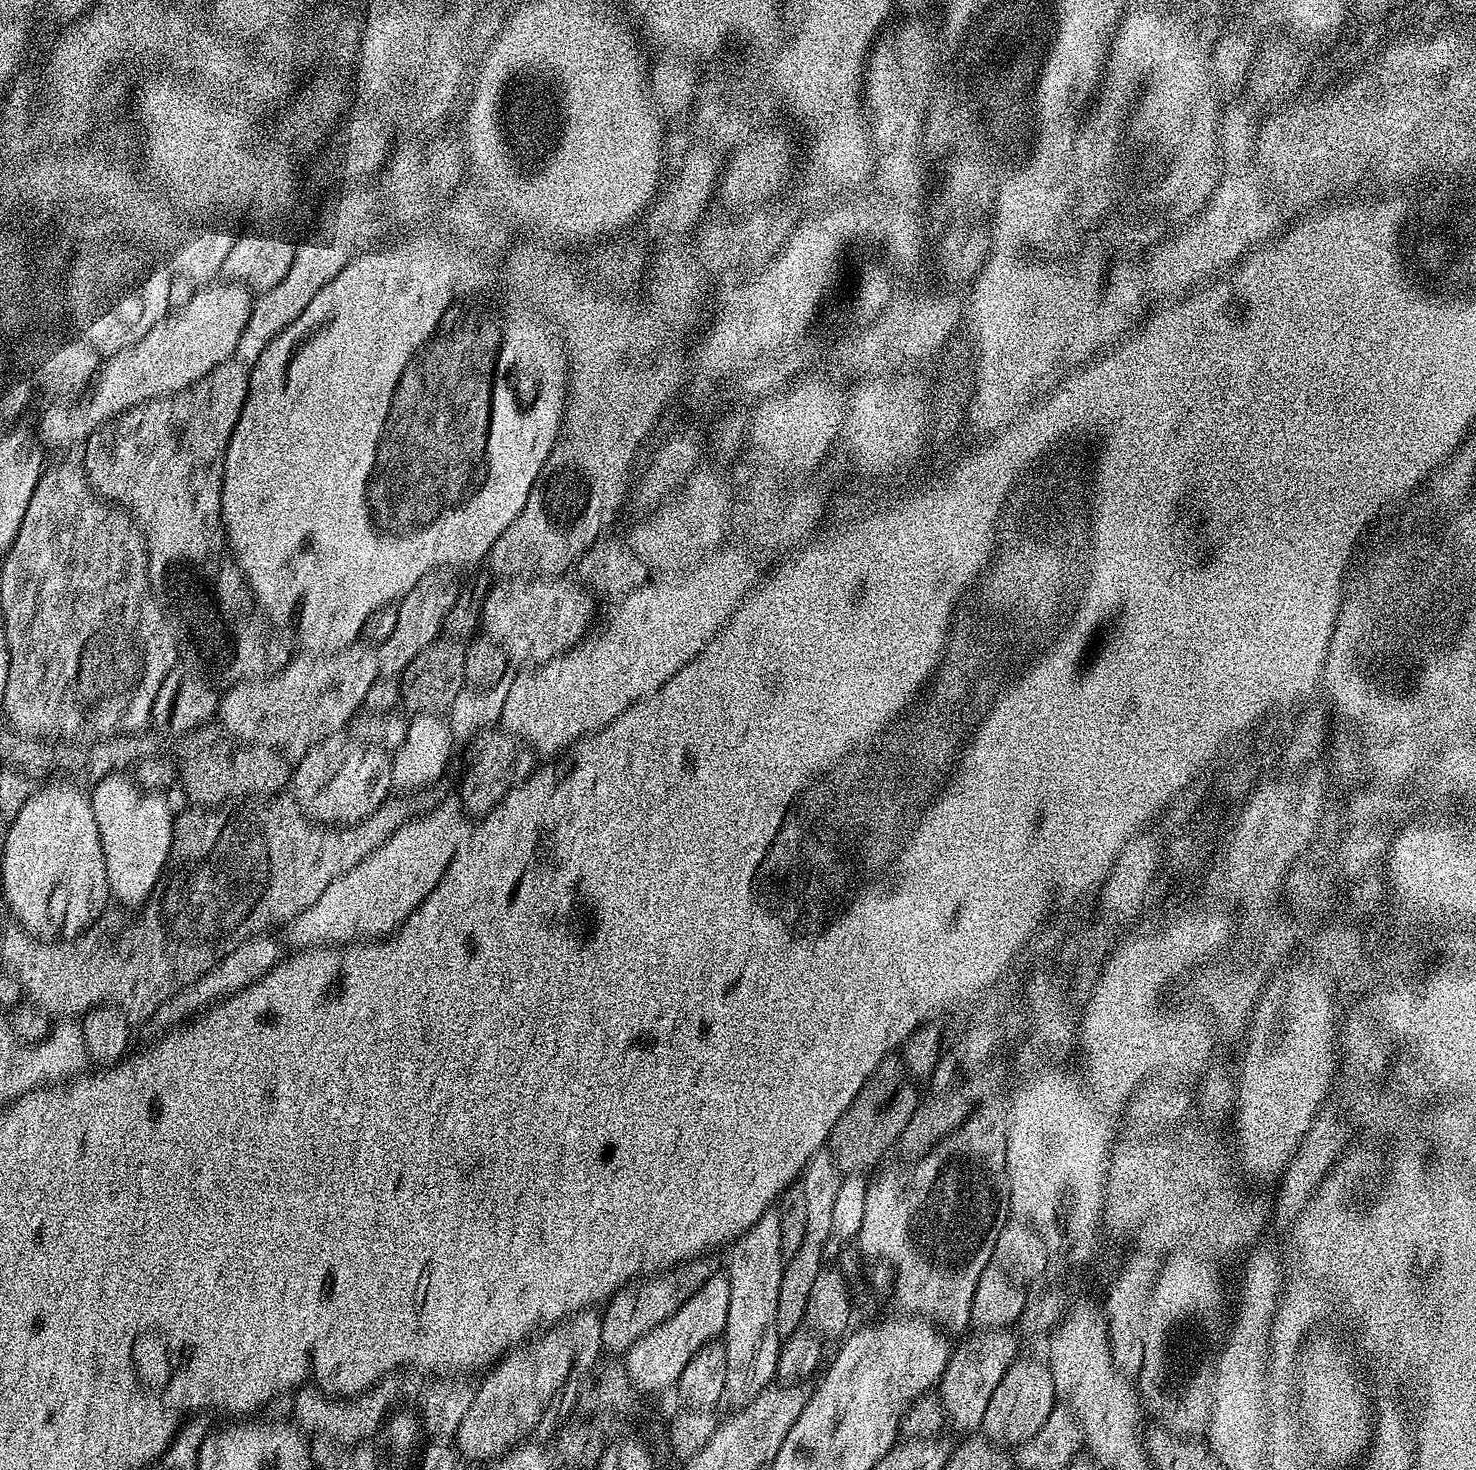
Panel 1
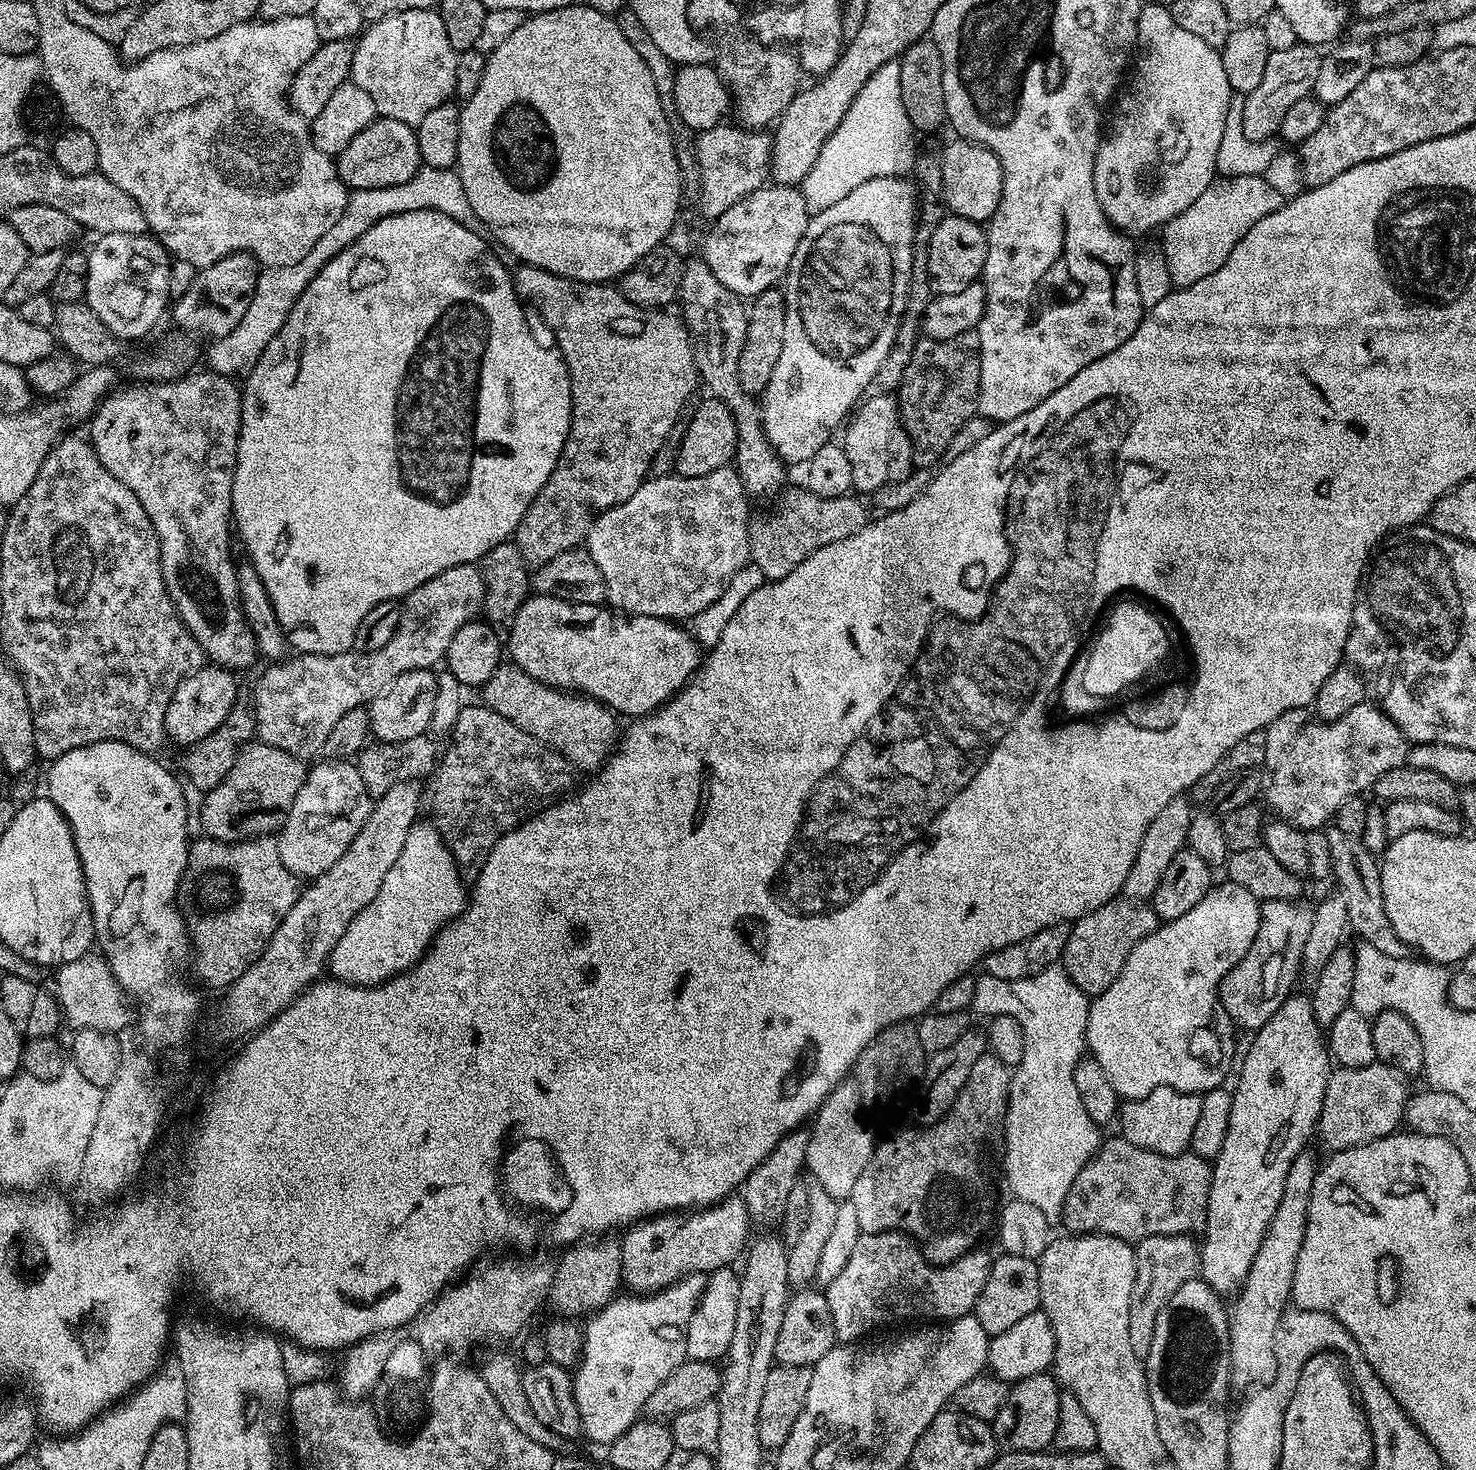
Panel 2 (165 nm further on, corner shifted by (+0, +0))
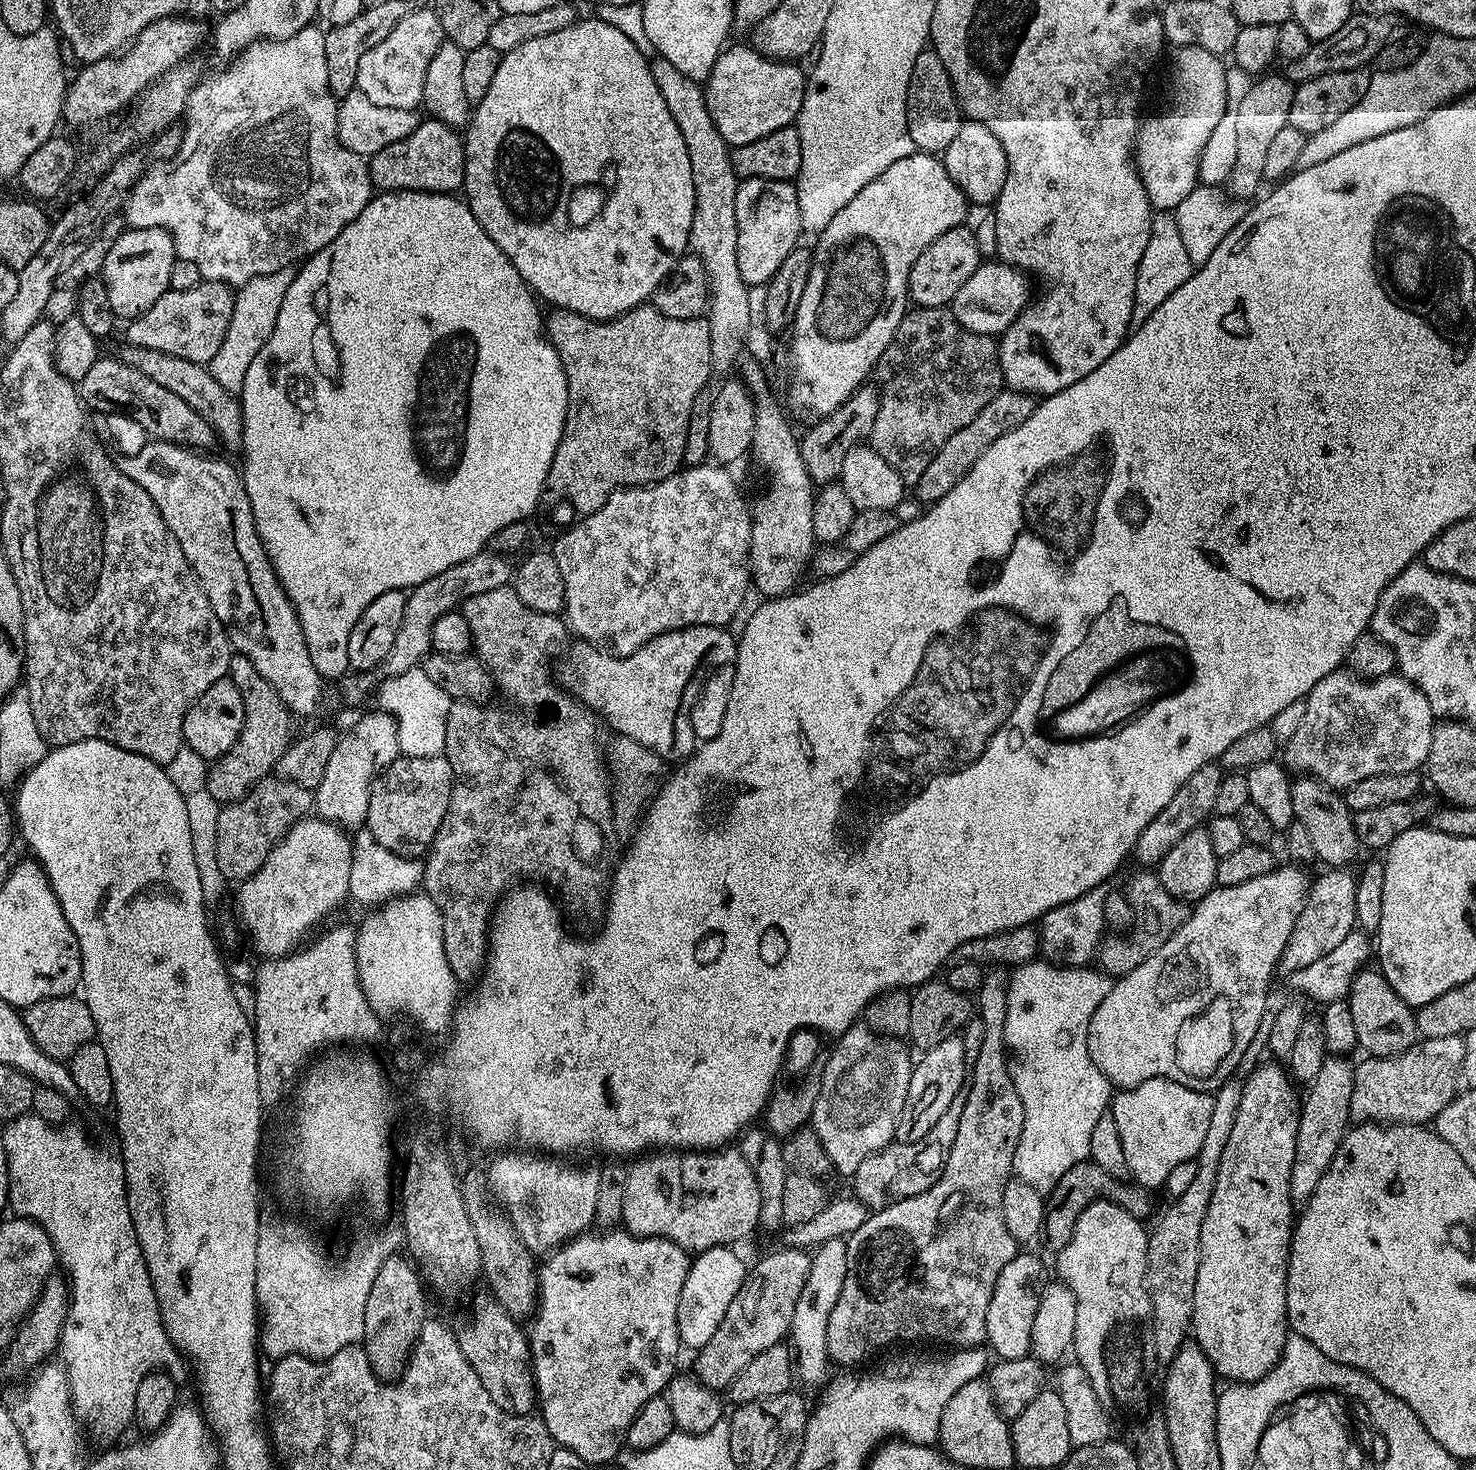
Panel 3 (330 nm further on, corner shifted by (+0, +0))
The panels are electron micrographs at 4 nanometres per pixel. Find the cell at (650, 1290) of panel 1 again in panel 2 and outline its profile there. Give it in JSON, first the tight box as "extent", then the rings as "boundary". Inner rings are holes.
{"extent":[620,1194,750,1294],"boundary":[[[733,1194],[719,1204],[713,1204],[711,1208],[688,1210],[683,1214],[666,1212],[631,1225],[620,1240],[623,1287],[632,1294],[651,1294],[661,1292],[663,1288],[668,1288],[690,1274],[711,1274],[720,1268],[735,1265],[735,1260],[739,1261],[745,1255],[750,1244],[748,1224],[750,1225],[750,1217],[743,1199]]]}

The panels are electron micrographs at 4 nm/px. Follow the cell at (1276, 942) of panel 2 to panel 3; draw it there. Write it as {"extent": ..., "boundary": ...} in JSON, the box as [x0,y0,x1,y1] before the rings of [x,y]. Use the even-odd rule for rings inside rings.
{"extent":[1279,867,1357,974],"boundary":[[[1329,867],[1320,877],[1311,881],[1308,898],[1304,908],[1296,920],[1294,930],[1286,942],[1286,950],[1280,959],[1279,971],[1285,974],[1300,972],[1310,962],[1318,962],[1334,946],[1342,942],[1356,928],[1356,911],[1354,910],[1354,894],[1356,893],[1357,873],[1347,867]]]}

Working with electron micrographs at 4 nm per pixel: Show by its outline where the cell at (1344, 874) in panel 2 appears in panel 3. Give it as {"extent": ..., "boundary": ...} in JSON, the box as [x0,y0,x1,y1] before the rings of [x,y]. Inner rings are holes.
{"extent":[1290,774,1362,868],"boundary":[[[1300,774],[1292,780],[1290,798],[1294,802],[1295,820],[1302,822],[1310,833],[1316,860],[1334,868],[1351,865],[1351,860],[1362,852],[1362,845],[1356,837],[1356,827],[1352,821],[1354,813],[1346,806],[1343,795],[1313,776]]]}

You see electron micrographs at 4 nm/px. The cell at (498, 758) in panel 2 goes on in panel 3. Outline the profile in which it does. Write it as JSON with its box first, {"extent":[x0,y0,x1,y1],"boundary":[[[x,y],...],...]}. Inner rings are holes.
{"extent":[422,586,618,982],"boundary":[[[511,586],[507,588],[499,588],[498,590],[486,590],[486,594],[474,594],[474,598],[466,598],[462,605],[462,611],[466,618],[466,623],[470,626],[470,634],[472,635],[472,647],[475,655],[480,657],[480,661],[483,662],[484,667],[488,669],[493,681],[509,696],[512,700],[521,700],[522,703],[528,704],[525,708],[491,708],[491,703],[488,702],[473,702],[471,700],[453,700],[450,710],[446,714],[446,746],[444,747],[443,755],[448,757],[450,766],[452,767],[452,793],[450,794],[450,806],[446,810],[446,818],[442,818],[442,826],[438,826],[438,834],[434,834],[434,842],[427,850],[426,859],[424,860],[424,878],[422,881],[423,891],[434,902],[434,906],[438,906],[438,910],[442,914],[442,938],[444,939],[444,945],[446,946],[446,962],[450,962],[450,970],[454,970],[457,981],[464,982],[464,980],[475,981],[479,977],[484,962],[488,958],[488,929],[492,923],[492,914],[496,910],[496,905],[499,904],[500,899],[503,898],[504,893],[509,891],[517,882],[524,882],[531,878],[536,882],[543,882],[549,889],[557,888],[560,891],[559,899],[569,904],[574,911],[580,912],[592,912],[595,908],[603,909],[606,904],[606,897],[608,895],[609,887],[612,883],[612,874],[616,871],[618,863],[618,848],[616,852],[616,828],[618,828],[617,821],[612,819],[612,789],[613,785],[610,783],[610,773],[608,765],[606,763],[605,753],[602,751],[602,740],[600,744],[600,724],[595,712],[591,708],[587,708],[586,705],[581,704],[575,696],[569,694],[563,687],[555,688],[551,684],[552,676],[548,673],[548,659],[551,658],[552,652],[556,652],[560,648],[560,643],[563,642],[567,636],[570,636],[569,629],[566,627],[565,621],[561,619],[559,615],[551,616],[550,614],[542,614],[538,610],[530,610],[530,606],[526,606],[526,602],[522,602],[522,598],[518,598],[518,594],[512,589]],[[547,704],[552,704],[552,716],[548,716],[548,712],[544,707]]]}

